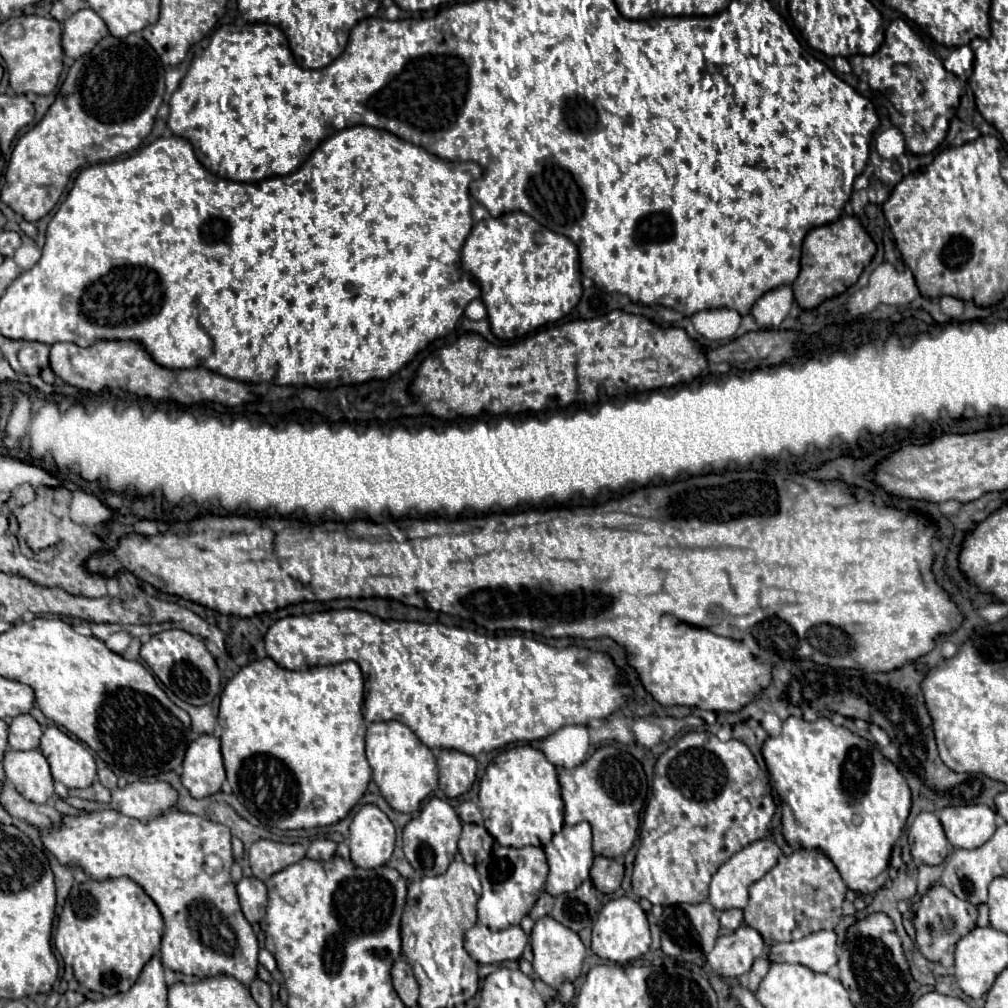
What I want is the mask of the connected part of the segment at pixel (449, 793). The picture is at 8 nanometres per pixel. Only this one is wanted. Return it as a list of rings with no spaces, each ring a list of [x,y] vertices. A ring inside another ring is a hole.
[[[452,749],[438,751],[439,787],[446,798],[460,797],[476,781],[476,759]]]

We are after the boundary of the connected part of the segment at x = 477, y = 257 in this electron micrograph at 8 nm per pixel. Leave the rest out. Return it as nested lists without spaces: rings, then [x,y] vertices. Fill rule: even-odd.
[[[522,211],[474,223],[464,247],[462,267],[482,289],[488,321],[498,339],[516,339],[568,315],[582,297],[578,247]]]

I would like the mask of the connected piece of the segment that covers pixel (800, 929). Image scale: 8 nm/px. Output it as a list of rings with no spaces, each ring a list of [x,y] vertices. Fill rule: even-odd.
[[[820,849],[796,851],[788,857],[782,855],[778,859],[776,867],[772,867],[762,879],[758,879],[756,883],[750,885],[750,901],[744,909],[744,923],[750,925],[752,929],[756,929],[768,947],[772,947],[776,943],[790,943],[790,941],[802,939],[810,933],[822,931],[822,929],[834,929],[842,919],[844,893],[846,893],[846,885],[844,885],[840,873],[836,871],[834,863]]]

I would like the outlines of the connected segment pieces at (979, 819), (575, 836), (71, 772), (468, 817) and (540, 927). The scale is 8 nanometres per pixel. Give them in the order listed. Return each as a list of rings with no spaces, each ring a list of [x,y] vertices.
[[[986,805],[944,807],[938,819],[950,845],[960,849],[982,847],[996,831],[996,813]]]
[[[578,823],[578,825],[564,825],[560,833],[556,833],[550,841],[550,845],[544,847],[548,865],[550,865],[550,873],[546,879],[546,893],[550,893],[552,897],[558,897],[562,893],[574,891],[584,879],[588,879],[588,871],[594,859],[592,853],[592,831],[590,825],[586,823]]]
[[[58,727],[44,731],[40,751],[52,767],[54,781],[62,781],[70,789],[86,789],[96,781],[98,769],[90,750]]]
[[[464,801],[464,803],[458,807],[458,817],[460,817],[464,823],[476,823],[476,825],[482,825],[482,823],[484,823],[478,805],[472,803],[472,801]]]
[[[542,917],[536,921],[534,929],[532,929],[532,935],[530,935],[530,945],[532,945],[532,951],[534,951],[534,971],[536,975],[548,983],[550,987],[554,989],[560,989],[560,985],[564,981],[574,981],[582,969],[582,961],[586,957],[586,947],[584,943],[580,941],[578,933],[574,933],[572,929],[564,927],[562,923],[554,921],[552,917]]]

